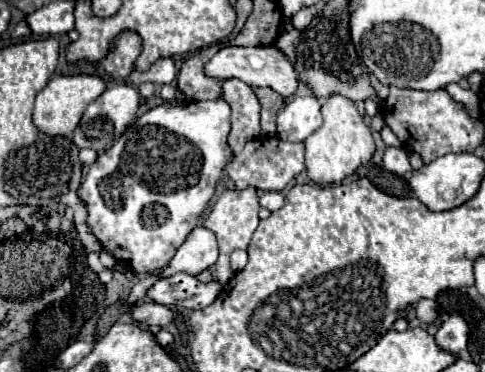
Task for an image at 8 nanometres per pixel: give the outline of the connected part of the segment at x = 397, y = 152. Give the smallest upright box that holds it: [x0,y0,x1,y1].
[383,148,411,176]

